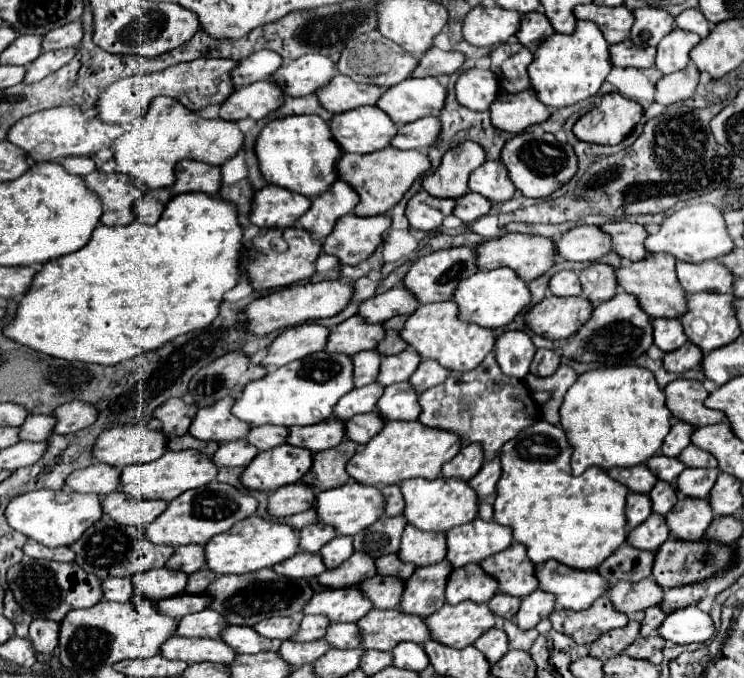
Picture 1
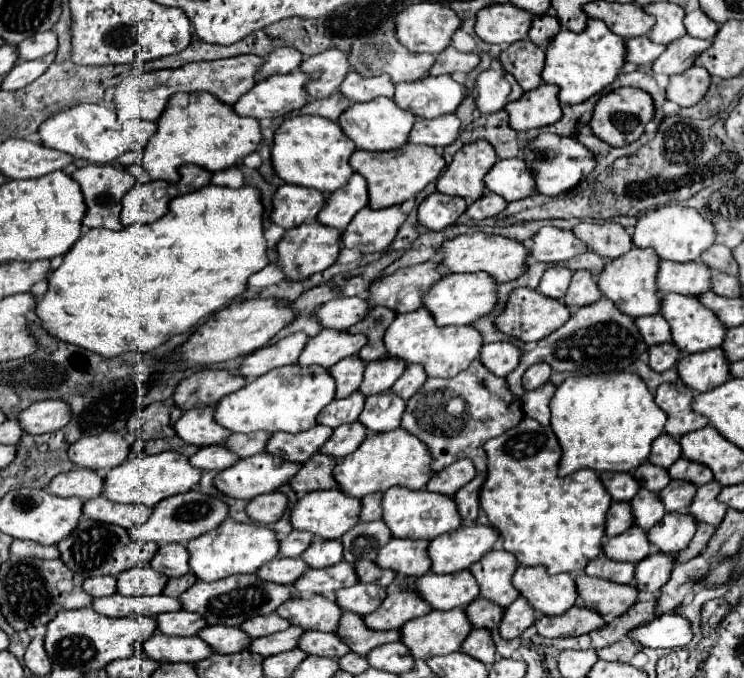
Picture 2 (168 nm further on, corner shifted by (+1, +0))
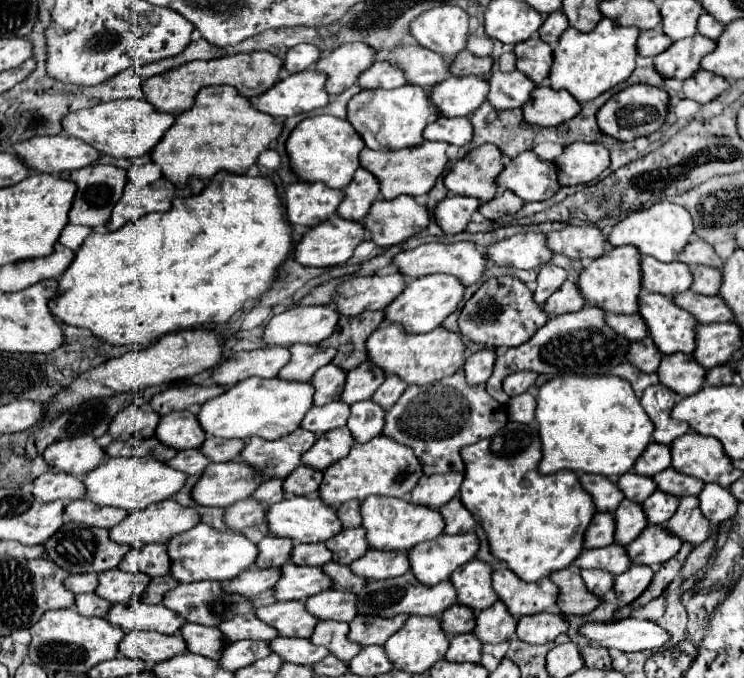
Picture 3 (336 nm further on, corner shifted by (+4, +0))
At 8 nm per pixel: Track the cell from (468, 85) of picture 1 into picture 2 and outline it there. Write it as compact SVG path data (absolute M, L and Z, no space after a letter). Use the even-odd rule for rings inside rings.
M490 67L476 77L474 93L474 103L478 111L496 113L504 109L506 103L518 99L522 95L522 89L510 73Z

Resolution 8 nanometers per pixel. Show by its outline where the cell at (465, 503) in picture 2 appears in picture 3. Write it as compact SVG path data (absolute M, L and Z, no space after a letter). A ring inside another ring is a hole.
M459 497L451 499L445 507L439 509L439 513L443 515L443 521L445 521L443 533L447 533L447 535L469 533L469 531L473 531L475 525L477 525L475 517L463 507L463 503L459 503Z

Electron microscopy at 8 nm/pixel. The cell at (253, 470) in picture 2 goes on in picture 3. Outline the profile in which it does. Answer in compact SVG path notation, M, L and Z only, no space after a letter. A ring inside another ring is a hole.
M239 461L211 463L191 489L191 499L203 507L229 507L241 499L247 499L261 479L251 475L251 467L243 467Z

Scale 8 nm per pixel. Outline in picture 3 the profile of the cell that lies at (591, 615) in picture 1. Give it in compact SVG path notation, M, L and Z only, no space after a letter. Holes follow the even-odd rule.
M559 613L523 615L517 621L517 637L529 645L543 645L567 631L567 621Z

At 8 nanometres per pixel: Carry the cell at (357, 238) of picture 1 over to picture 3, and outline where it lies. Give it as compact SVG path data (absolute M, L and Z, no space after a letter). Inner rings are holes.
M411 195L375 201L367 219L361 221L379 247L397 245L431 223L431 213Z

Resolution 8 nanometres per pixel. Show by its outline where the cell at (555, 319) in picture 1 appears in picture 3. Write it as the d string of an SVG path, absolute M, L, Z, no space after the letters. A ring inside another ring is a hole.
M491 277L487 279L475 295L463 305L459 313L459 331L463 337L475 343L483 343L489 347L517 347L531 339L543 323L547 323L545 311L533 301L533 293L527 285L515 277Z

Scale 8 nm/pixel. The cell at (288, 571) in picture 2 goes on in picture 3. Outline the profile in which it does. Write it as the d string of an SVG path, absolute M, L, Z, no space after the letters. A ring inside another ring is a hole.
M245 569L235 579L227 579L221 583L225 593L237 593L245 599L255 599L259 593L271 589L279 579L279 569Z

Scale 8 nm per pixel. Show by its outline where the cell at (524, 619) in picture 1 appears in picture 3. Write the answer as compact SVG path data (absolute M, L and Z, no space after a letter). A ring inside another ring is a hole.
M493 603L475 617L473 633L481 643L503 643L515 635L515 623L517 619L507 615L503 603Z

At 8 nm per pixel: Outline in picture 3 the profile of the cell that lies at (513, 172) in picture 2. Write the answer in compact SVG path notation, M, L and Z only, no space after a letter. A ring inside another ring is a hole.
M533 151L511 159L497 183L503 189L515 191L525 201L545 201L561 189L555 163L537 157Z

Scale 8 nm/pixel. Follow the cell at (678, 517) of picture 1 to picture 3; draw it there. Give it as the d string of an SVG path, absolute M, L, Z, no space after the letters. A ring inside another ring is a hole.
M647 527L633 543L625 547L631 563L635 565L661 565L681 549L679 539L671 539L663 527Z

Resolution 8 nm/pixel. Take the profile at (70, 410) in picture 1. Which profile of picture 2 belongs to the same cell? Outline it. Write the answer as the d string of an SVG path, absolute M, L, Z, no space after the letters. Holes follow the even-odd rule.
M38 401L32 403L18 417L26 433L52 433L66 427L72 421L72 407L64 401Z

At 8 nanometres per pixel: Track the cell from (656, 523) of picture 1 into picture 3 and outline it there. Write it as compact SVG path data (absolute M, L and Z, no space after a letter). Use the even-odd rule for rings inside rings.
M617 543L601 547L601 549L585 549L579 553L579 557L573 563L577 569L605 569L611 575L621 575L631 567L631 561L627 559L625 547L619 547Z

